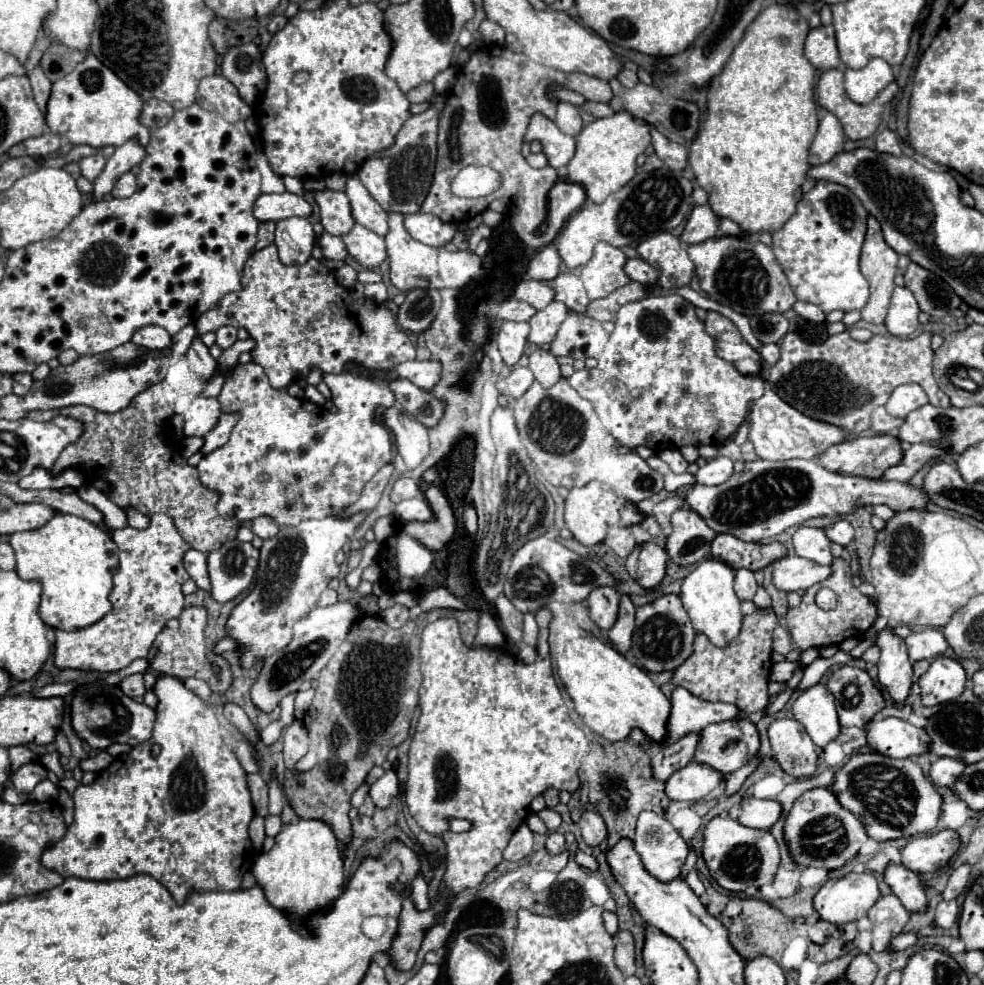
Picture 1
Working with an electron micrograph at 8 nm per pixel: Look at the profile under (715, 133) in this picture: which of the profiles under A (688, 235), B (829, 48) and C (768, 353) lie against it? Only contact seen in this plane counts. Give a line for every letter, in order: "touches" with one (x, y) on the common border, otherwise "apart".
A: touches (713, 210)
B: touches (805, 54)
C: apart

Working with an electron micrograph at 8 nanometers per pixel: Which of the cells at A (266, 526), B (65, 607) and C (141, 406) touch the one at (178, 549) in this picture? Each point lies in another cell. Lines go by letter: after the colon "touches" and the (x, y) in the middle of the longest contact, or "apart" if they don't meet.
A: apart
B: touches (108, 595)
C: touches (174, 524)

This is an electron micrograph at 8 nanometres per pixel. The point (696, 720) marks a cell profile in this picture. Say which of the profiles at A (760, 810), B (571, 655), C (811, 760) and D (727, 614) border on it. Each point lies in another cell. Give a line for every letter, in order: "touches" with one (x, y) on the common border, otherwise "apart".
A: apart
B: touches (668, 720)
C: apart
D: apart

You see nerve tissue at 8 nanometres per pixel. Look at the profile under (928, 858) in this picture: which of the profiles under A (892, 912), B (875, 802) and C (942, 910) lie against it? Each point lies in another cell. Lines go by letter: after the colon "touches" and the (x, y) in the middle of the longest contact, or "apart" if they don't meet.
A: apart
B: touches (923, 834)
C: apart

